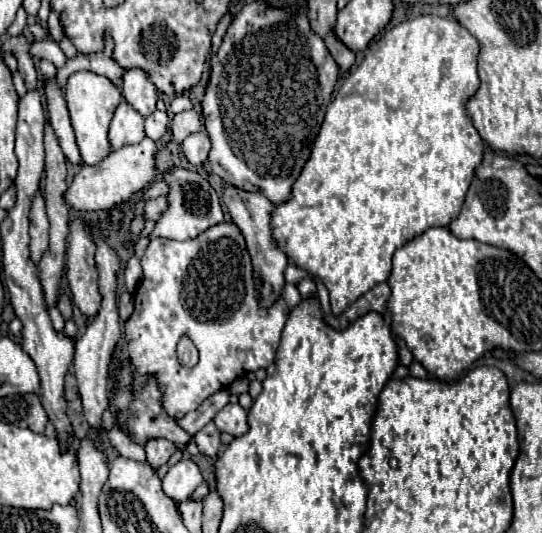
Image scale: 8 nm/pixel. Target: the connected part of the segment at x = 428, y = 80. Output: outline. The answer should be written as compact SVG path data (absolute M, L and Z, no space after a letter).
M417 16L411 20L405 20L397 24L395 28L387 30L379 40L373 40L363 62L355 70L355 74L347 76L347 80L341 84L337 96L329 102L325 120L321 124L321 130L315 138L311 156L307 164L303 166L303 172L297 176L293 188L291 188L291 198L285 200L283 204L277 204L271 212L271 234L273 242L279 246L281 252L299 268L307 270L315 278L319 278L327 290L329 290L329 300L331 300L331 312L333 316L339 316L353 304L361 294L371 290L375 284L385 282L391 272L391 256L397 248L407 244L411 238L419 236L427 228L433 226L449 226L451 220L459 214L465 194L469 190L469 184L473 180L475 168L481 164L483 158L483 140L479 132L475 132L475 126L471 124L471 118L467 114L467 100L477 92L479 88L479 76L477 76L477 54L479 54L479 44L477 40L463 28L459 26L453 18L439 18L439 16Z

